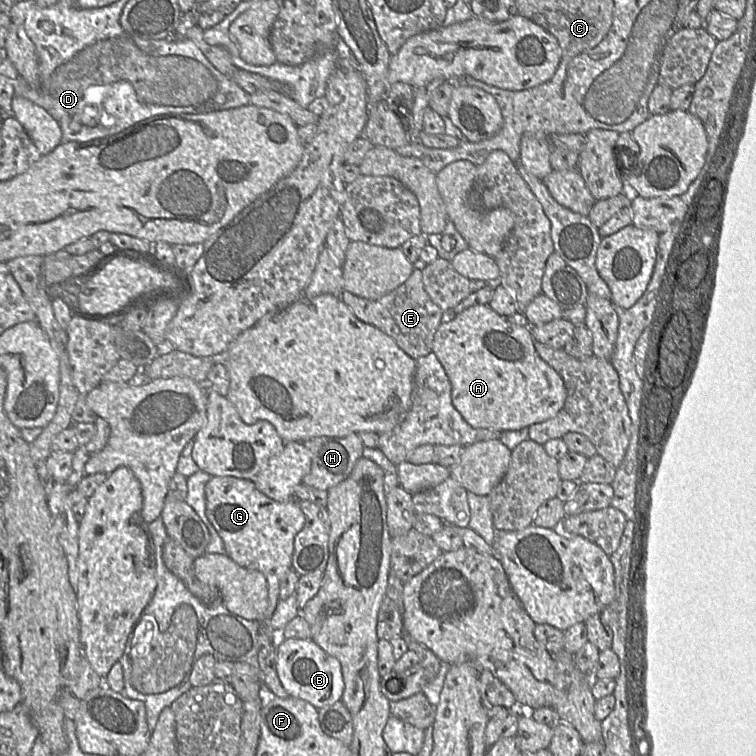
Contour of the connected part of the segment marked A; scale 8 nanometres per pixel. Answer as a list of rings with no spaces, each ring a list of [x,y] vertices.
[[[489,305],[469,307],[437,329],[432,353],[442,364],[451,383],[451,399],[455,409],[473,428],[500,432],[521,430],[554,417],[563,407],[566,388],[561,376],[538,355],[529,327],[508,321]]]

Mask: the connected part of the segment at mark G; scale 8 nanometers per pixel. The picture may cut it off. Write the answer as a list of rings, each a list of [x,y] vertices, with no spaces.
[[[212,477],[205,487],[206,515],[222,538],[226,552],[239,566],[262,572],[268,583],[269,605],[263,622],[260,622],[259,644],[274,645],[282,640],[281,631],[273,631],[269,620],[280,602],[280,584],[292,569],[292,555],[296,535],[305,525],[305,515],[295,499],[277,502],[262,492],[249,479]]]

